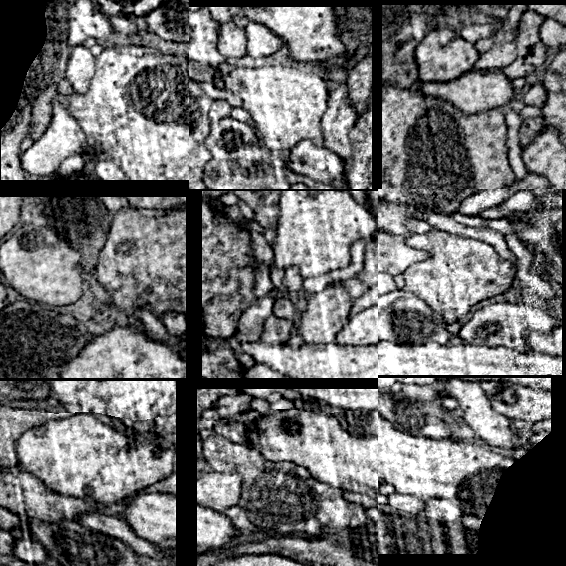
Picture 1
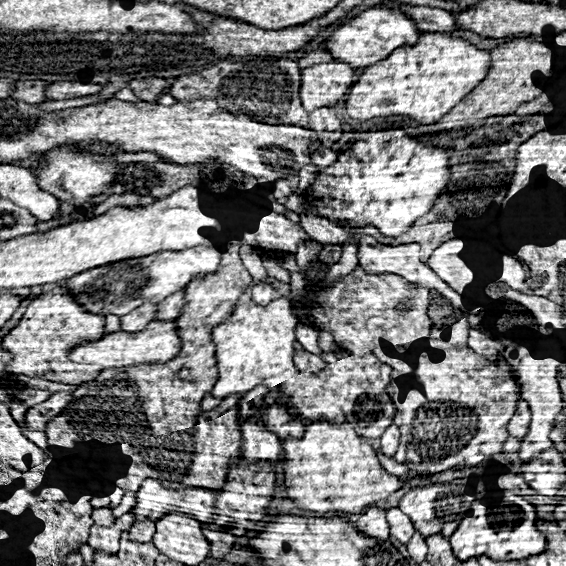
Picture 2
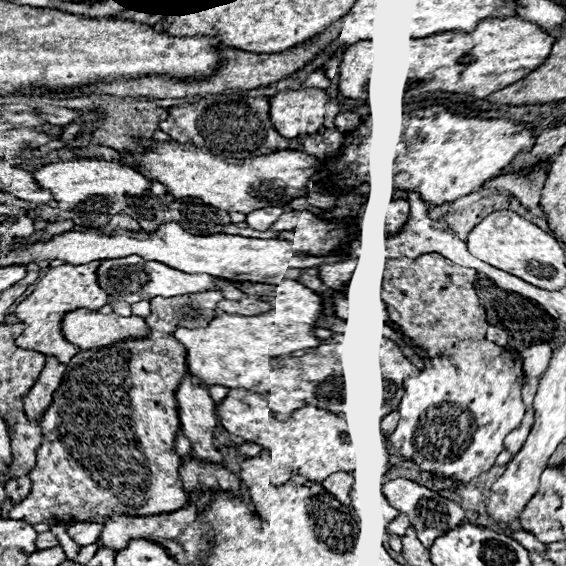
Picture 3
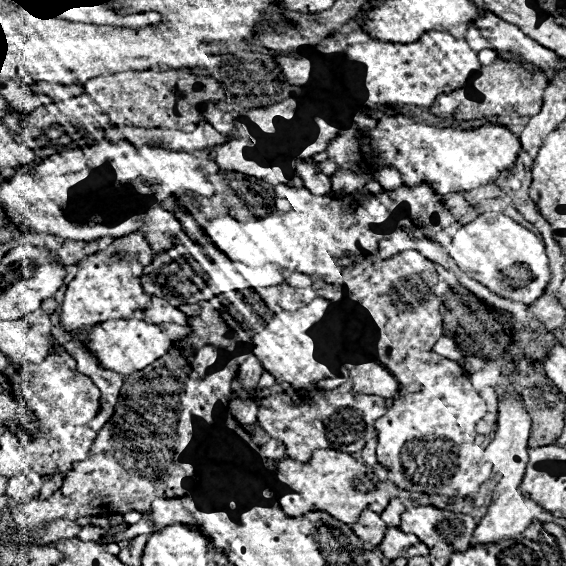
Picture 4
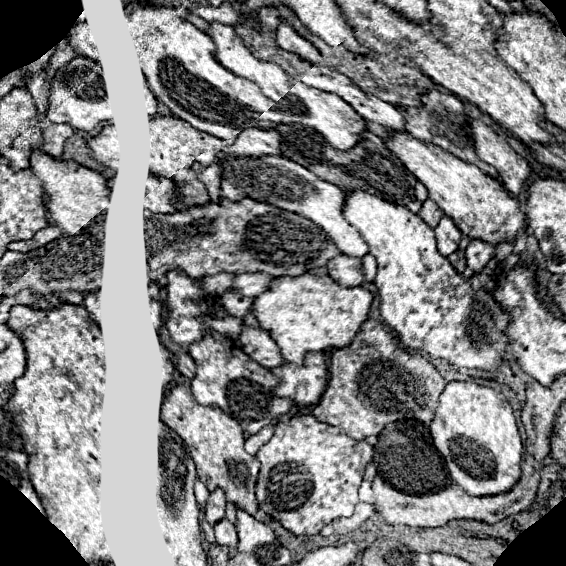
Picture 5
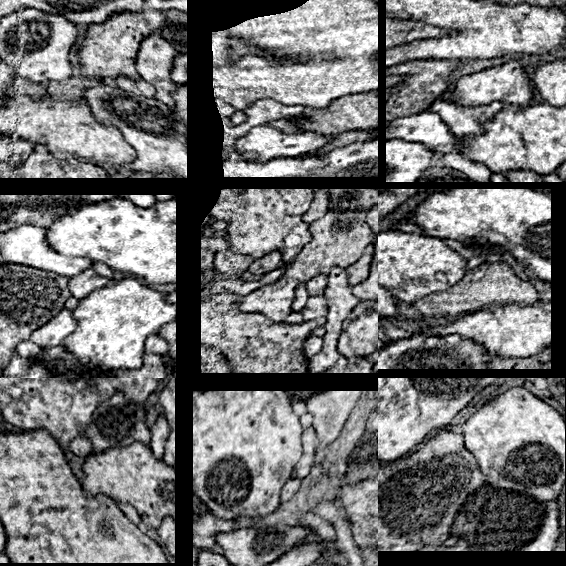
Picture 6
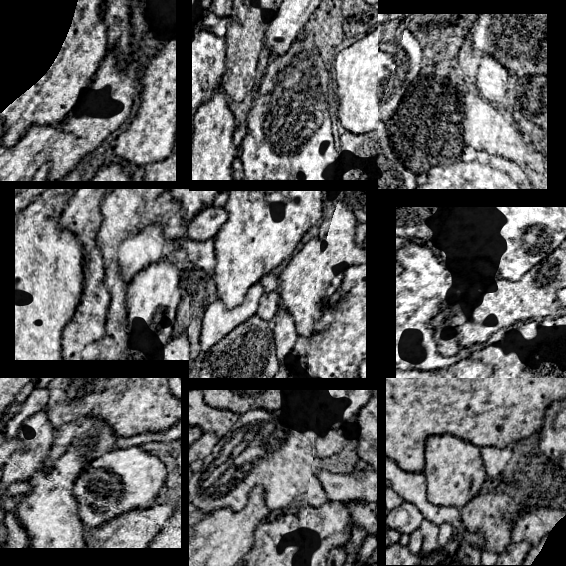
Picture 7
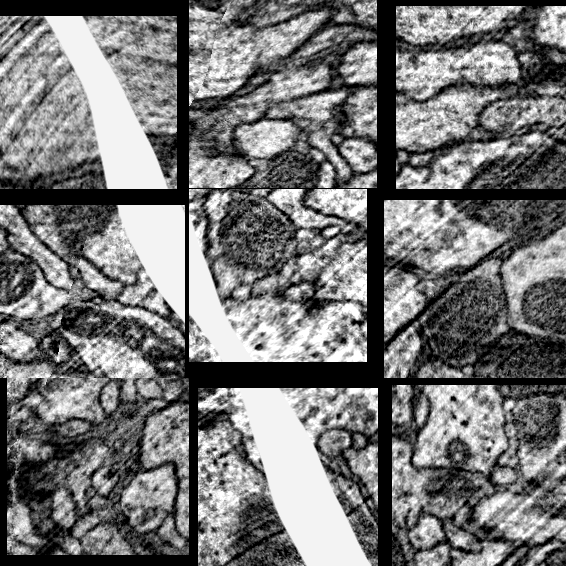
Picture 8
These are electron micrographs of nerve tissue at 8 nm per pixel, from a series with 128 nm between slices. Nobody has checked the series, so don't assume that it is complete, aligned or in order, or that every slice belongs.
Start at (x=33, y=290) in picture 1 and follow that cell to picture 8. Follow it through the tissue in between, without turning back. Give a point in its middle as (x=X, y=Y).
(x=557, y=286)

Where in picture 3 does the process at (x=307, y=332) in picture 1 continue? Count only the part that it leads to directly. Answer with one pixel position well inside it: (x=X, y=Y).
(x=113, y=446)

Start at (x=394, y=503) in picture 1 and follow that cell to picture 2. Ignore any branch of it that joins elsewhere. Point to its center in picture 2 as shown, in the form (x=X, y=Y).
(x=59, y=90)

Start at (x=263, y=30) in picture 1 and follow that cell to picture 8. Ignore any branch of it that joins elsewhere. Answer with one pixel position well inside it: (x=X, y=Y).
(x=427, y=535)

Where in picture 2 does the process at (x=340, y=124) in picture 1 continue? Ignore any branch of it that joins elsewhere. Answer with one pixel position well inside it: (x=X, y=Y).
(x=262, y=447)

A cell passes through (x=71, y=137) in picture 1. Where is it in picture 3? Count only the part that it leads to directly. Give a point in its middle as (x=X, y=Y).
(x=515, y=489)

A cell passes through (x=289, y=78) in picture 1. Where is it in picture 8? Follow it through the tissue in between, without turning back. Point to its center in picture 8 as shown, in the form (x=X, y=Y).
(x=407, y=496)

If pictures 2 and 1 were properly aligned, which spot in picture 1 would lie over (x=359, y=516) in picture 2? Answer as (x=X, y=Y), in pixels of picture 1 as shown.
(x=265, y=59)

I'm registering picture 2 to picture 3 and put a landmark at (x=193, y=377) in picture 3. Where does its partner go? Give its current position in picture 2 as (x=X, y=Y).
(x=221, y=376)

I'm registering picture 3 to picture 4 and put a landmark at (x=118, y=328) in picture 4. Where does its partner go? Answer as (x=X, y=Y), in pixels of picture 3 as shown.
(x=75, y=310)

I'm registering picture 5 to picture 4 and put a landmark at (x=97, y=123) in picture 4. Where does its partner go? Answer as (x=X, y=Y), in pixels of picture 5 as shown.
(x=250, y=40)

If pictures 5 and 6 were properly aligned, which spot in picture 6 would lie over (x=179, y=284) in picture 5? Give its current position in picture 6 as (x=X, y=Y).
(x=1, y=387)

